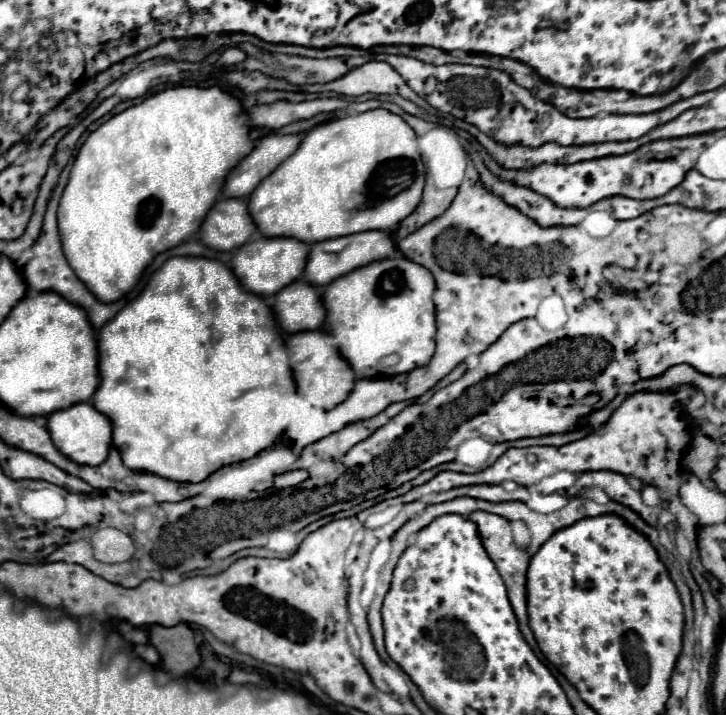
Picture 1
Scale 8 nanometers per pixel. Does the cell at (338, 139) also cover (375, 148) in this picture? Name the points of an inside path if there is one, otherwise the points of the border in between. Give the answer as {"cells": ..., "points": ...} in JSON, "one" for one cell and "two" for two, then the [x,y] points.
{"cells":"one","points":[[353,151]]}

